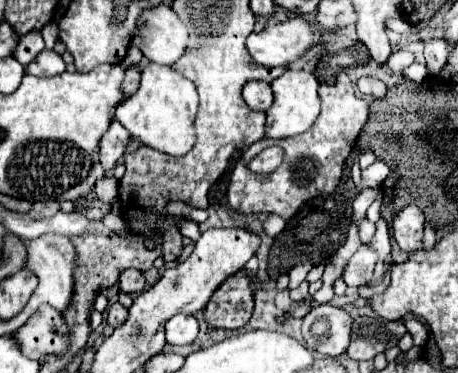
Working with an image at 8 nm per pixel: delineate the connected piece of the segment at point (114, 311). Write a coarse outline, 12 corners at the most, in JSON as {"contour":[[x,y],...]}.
{"contour":[[116,302],[108,308],[106,322],[116,328],[126,320],[126,310]]}

